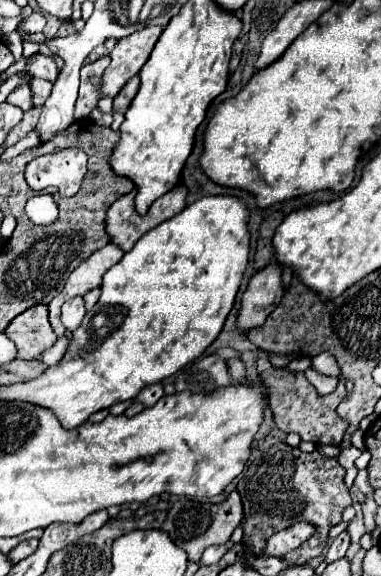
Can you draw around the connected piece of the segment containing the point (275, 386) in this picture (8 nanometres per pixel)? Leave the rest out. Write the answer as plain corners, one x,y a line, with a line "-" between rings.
263,355
257,359
257,373
269,389
269,407
271,407
275,423
281,431
297,433
301,437
301,441
311,441
315,445
341,445
343,435
347,431
347,421
343,421
337,415
337,405
345,397
343,381
339,381
337,389
329,395
319,395
303,373
297,373
295,385
285,385
283,381
273,377
273,367
267,363
267,359

